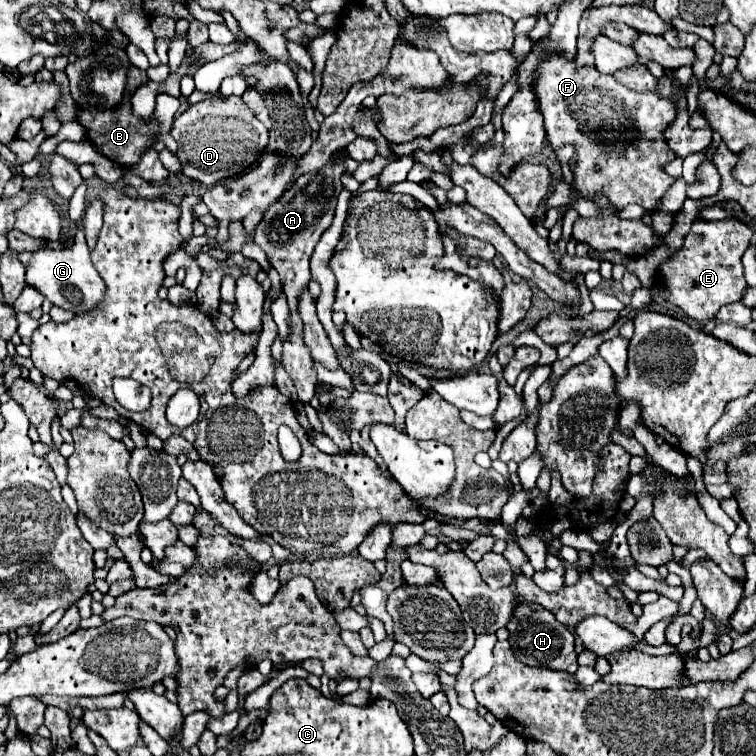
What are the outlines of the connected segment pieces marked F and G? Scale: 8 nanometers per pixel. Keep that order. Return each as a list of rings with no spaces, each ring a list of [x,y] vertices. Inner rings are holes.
[[[552,54],[536,68],[536,100],[544,116],[544,126],[552,148],[562,148],[570,142],[576,144],[578,164],[574,168],[576,188],[584,198],[604,194],[616,208],[628,204],[640,204],[646,210],[654,210],[662,194],[672,186],[674,178],[662,170],[662,164],[674,158],[674,152],[664,140],[664,130],[676,118],[676,106],[668,98],[654,92],[634,92],[620,86],[612,76],[600,74],[592,66],[576,66],[574,60],[566,60],[560,54]]]
[[[82,224],[78,226],[74,242],[68,248],[62,250],[42,248],[32,254],[30,264],[26,266],[26,284],[44,294],[52,304],[70,310],[74,314],[88,312],[104,298],[104,282],[90,260],[90,250],[86,246]]]

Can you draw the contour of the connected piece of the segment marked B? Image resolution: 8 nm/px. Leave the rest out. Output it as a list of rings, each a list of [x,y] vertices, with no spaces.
[[[132,68],[128,72],[128,90],[126,90],[124,102],[120,102],[120,106],[116,106],[112,110],[102,110],[100,114],[90,114],[88,110],[80,110],[76,106],[76,120],[84,126],[86,136],[94,144],[96,152],[106,156],[108,160],[112,160],[114,164],[118,164],[122,168],[130,168],[130,166],[138,164],[142,154],[146,154],[152,148],[152,144],[156,142],[156,136],[158,136],[158,126],[154,122],[154,114],[150,118],[138,118],[132,114],[132,106],[130,106],[132,94],[146,82],[148,82],[146,72],[140,68]]]

